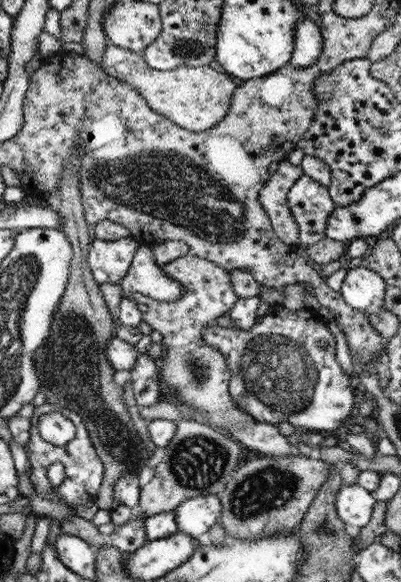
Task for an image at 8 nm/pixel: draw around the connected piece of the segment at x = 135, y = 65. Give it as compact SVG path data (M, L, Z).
M109 43L103 56L102 69L111 76L132 84L147 99L150 106L168 116L177 126L192 132L208 131L224 119L239 82L229 74L209 66L180 66L170 71L158 71L146 63L142 53L129 51Z

